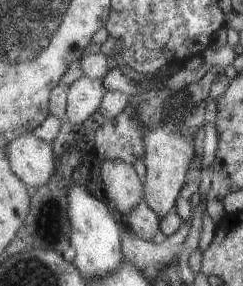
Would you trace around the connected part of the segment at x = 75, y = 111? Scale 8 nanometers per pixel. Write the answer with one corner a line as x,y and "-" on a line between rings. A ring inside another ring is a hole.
83,75
69,85
66,119
72,124
85,123
93,113
100,111
108,89
104,78

